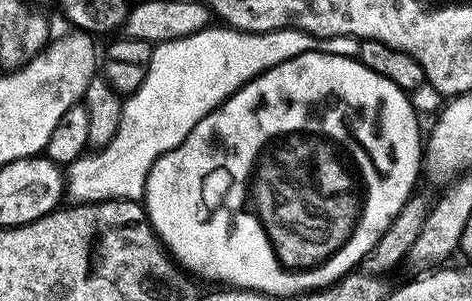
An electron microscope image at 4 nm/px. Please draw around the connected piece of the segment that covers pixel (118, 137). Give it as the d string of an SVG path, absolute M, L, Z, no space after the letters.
M216 24L194 36L158 42L152 47L146 80L133 94L123 99L122 120L110 144L95 152L86 152L66 167L64 192L72 204L81 202L116 202L127 198L140 202L144 197L150 168L166 152L178 148L186 136L214 108L218 108L235 90L249 80L294 56L321 50L334 56L356 58L361 39L350 36L315 38L301 30L275 30L251 34Z

